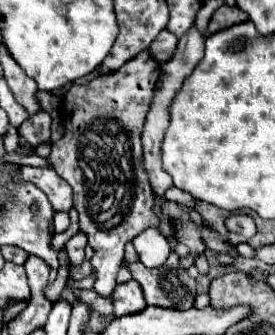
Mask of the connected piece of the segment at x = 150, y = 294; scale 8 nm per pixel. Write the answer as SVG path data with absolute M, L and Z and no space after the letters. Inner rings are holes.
M171 253L161 267L147 269L143 263L127 263L133 279L141 285L147 305L191 309L195 303L195 279L181 267L179 255Z

